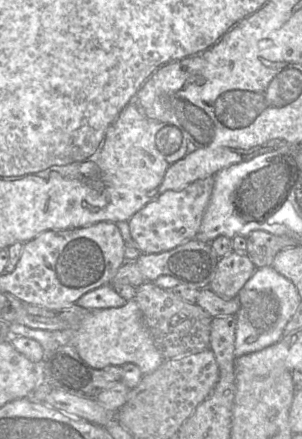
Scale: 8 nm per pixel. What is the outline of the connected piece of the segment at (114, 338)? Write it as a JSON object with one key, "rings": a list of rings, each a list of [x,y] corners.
{"rings":[[[134,300],[122,307],[93,310],[77,328],[73,329],[69,343],[79,356],[92,368],[102,369],[110,365],[137,365],[143,375],[154,372],[165,360],[156,348],[141,310]]]}

